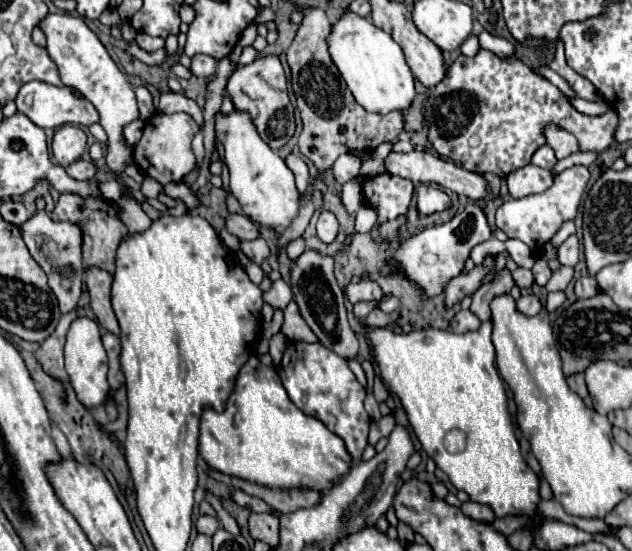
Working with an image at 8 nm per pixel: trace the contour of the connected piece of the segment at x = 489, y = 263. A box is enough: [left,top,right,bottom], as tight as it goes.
[444,256,496,308]

